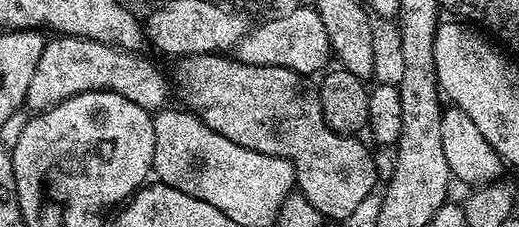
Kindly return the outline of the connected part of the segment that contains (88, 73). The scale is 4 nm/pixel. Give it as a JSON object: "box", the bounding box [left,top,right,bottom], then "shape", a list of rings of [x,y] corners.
{"box":[25,35,171,111],"shape":[[[56,35],[46,41],[43,57],[39,58],[39,66],[29,83],[25,104],[30,111],[45,111],[69,97],[105,91],[123,94],[123,98],[135,102],[135,106],[160,110],[170,103],[169,90],[171,94],[170,77],[168,80],[160,66],[141,52],[128,52],[85,37]]]}

